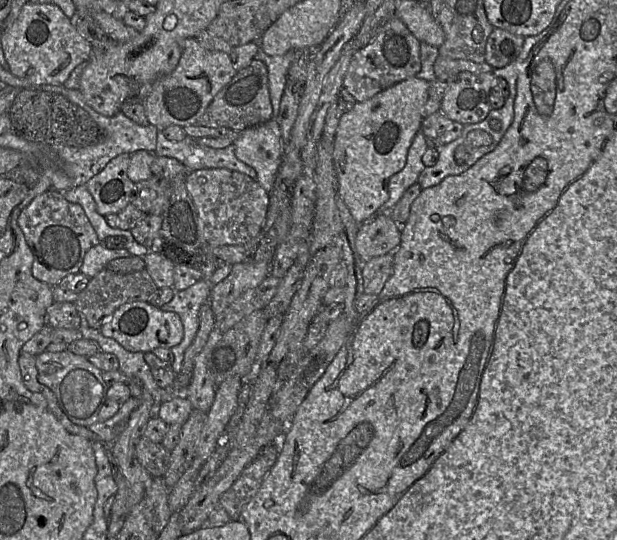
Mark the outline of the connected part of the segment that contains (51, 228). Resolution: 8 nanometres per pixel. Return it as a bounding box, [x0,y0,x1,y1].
[18,189,101,286]

